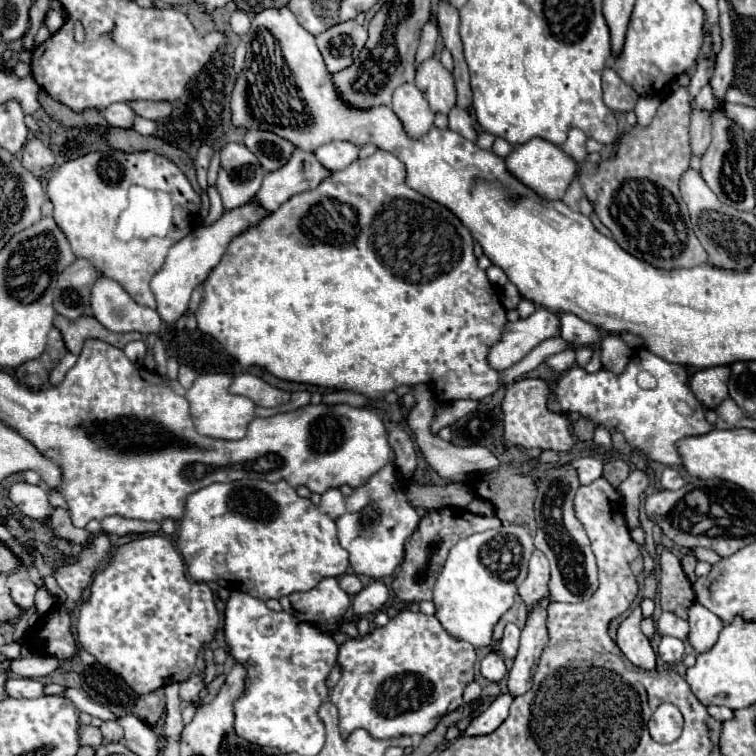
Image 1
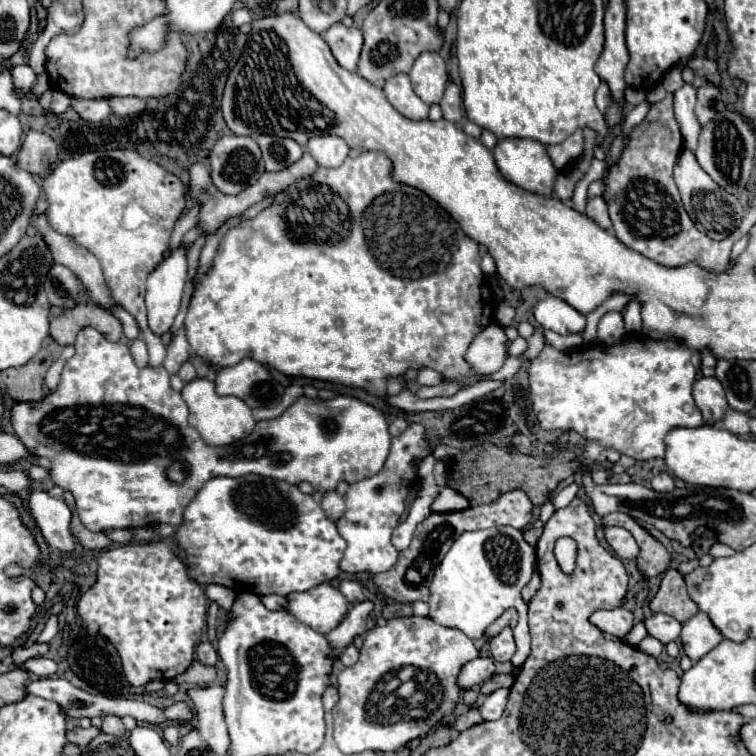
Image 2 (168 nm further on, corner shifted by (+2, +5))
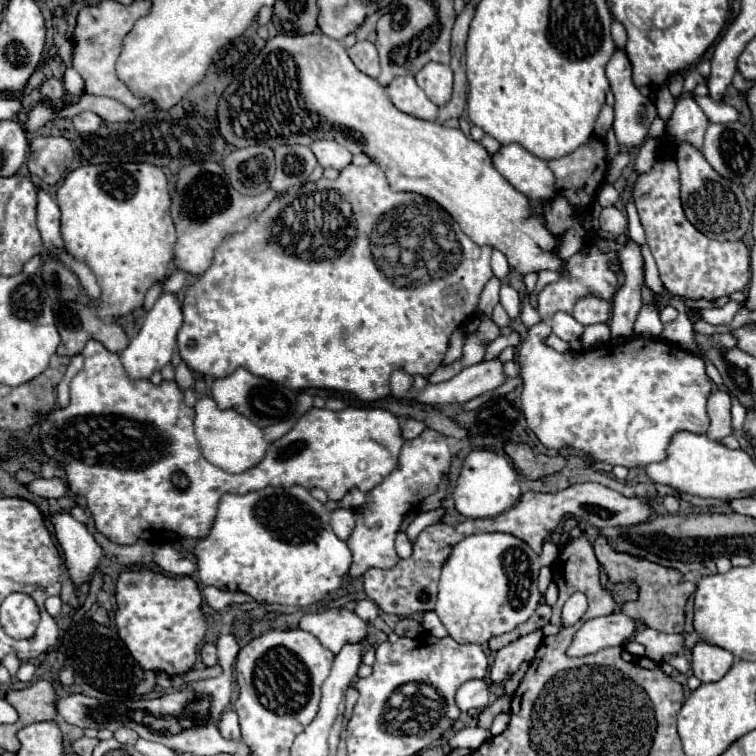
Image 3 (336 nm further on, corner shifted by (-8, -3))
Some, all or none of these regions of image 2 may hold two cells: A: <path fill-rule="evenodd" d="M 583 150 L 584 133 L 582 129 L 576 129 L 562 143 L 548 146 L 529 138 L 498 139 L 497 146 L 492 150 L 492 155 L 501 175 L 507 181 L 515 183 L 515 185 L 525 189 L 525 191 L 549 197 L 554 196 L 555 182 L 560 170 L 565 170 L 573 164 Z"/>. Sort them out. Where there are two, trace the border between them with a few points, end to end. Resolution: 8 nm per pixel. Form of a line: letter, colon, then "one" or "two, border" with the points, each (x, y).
A: two, border (546, 146), (548, 157), (559, 170)

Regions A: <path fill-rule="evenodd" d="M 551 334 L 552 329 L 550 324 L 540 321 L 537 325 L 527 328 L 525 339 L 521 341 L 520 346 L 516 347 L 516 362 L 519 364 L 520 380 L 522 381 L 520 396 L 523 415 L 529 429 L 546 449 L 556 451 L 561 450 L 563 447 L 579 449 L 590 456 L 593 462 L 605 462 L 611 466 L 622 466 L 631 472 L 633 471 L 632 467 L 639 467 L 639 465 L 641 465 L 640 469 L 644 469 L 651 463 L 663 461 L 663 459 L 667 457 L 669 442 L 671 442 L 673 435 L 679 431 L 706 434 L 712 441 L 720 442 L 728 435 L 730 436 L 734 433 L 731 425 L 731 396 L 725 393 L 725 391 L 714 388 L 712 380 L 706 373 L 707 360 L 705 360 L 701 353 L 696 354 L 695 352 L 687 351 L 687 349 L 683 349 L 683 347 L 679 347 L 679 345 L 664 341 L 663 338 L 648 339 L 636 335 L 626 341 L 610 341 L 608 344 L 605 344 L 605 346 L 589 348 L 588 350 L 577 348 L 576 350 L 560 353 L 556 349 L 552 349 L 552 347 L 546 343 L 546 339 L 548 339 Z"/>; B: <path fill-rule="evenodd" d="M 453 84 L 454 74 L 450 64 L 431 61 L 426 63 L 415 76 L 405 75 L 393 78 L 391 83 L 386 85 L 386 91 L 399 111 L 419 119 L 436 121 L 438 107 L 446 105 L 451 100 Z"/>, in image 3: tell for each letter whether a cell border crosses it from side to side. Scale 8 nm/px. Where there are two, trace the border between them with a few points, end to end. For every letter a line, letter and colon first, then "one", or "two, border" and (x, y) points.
A: two, border (714, 388), (707, 397), (705, 406), (709, 419), (706, 434)
B: two, border (414, 76), (416, 84), (438, 106)

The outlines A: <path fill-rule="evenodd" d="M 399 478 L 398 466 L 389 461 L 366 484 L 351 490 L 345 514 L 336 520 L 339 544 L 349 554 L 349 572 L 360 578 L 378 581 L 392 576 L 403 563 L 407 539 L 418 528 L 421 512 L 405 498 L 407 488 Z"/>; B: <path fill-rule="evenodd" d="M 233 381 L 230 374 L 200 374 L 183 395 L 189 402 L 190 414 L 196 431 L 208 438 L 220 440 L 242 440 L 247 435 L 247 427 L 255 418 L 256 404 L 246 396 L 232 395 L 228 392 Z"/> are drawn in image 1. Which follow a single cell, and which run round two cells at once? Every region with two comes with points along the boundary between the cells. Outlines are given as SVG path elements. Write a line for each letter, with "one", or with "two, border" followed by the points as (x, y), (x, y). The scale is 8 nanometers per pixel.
A: one
B: one

